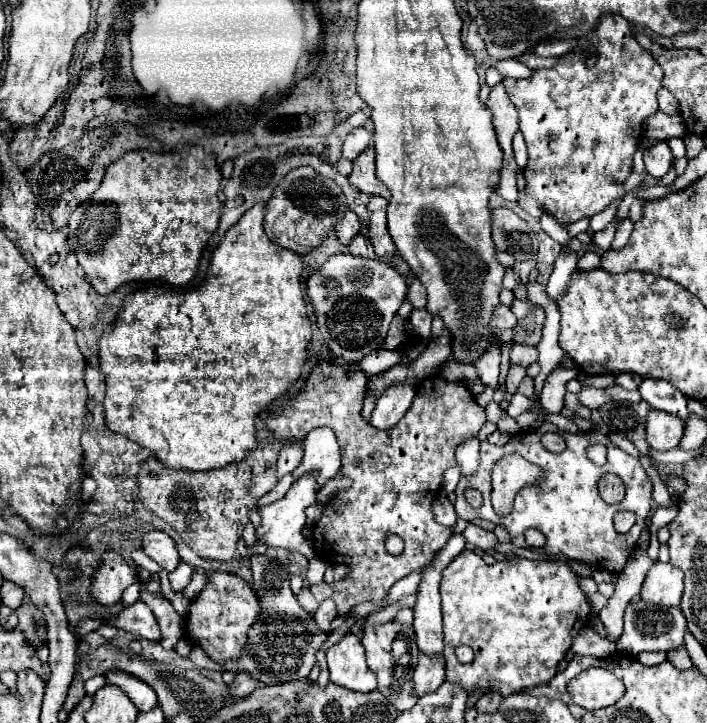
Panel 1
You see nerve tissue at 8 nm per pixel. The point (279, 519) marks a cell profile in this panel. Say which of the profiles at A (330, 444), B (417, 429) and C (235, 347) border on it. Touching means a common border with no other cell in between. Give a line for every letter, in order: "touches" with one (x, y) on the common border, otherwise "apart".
A: touches (316, 478)
B: touches (314, 548)
C: apart

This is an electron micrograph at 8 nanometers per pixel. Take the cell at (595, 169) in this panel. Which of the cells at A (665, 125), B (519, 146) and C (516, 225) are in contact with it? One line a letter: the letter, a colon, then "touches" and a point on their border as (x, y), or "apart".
A: touches (645, 120)
B: touches (526, 147)
C: apart

